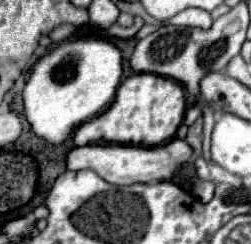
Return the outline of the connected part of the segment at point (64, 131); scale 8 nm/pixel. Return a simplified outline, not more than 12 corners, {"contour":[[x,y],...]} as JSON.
{"contour":[[56,45],[24,85],[24,117],[52,145],[102,113],[122,53]]}

